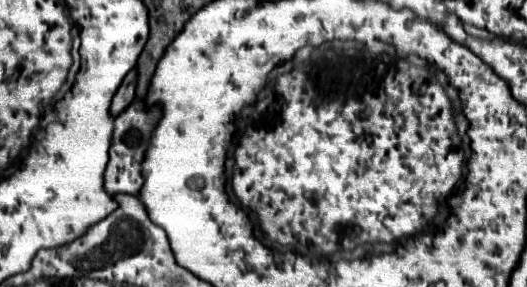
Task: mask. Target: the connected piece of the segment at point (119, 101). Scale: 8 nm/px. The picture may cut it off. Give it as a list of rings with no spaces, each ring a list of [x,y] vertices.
[[[131,70],[131,72],[123,78],[117,94],[113,96],[113,102],[111,102],[111,114],[113,114],[113,116],[117,116],[117,114],[123,110],[123,106],[131,104],[131,100],[135,98],[135,86],[137,86],[137,70]]]

